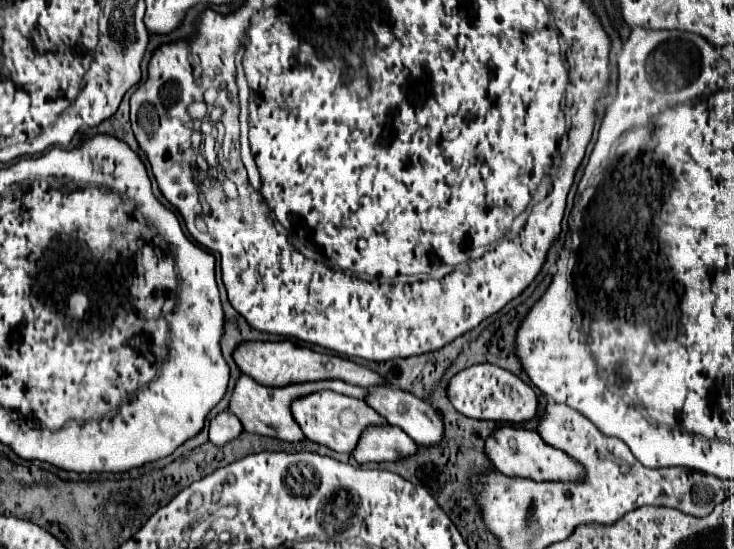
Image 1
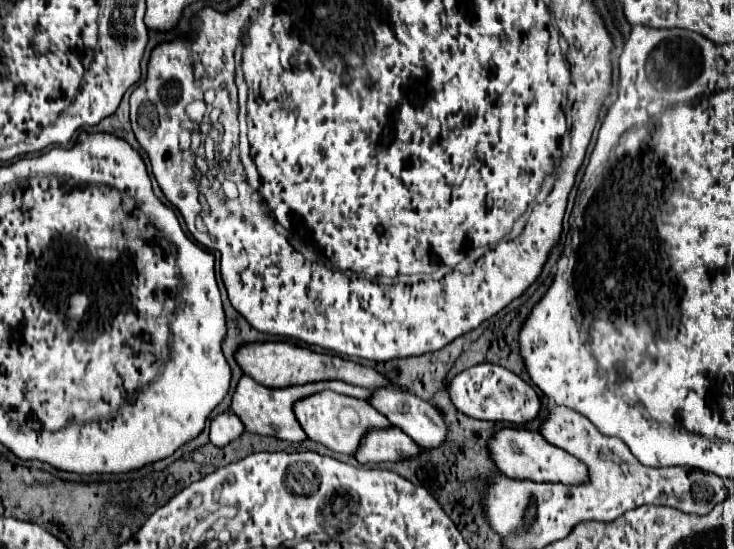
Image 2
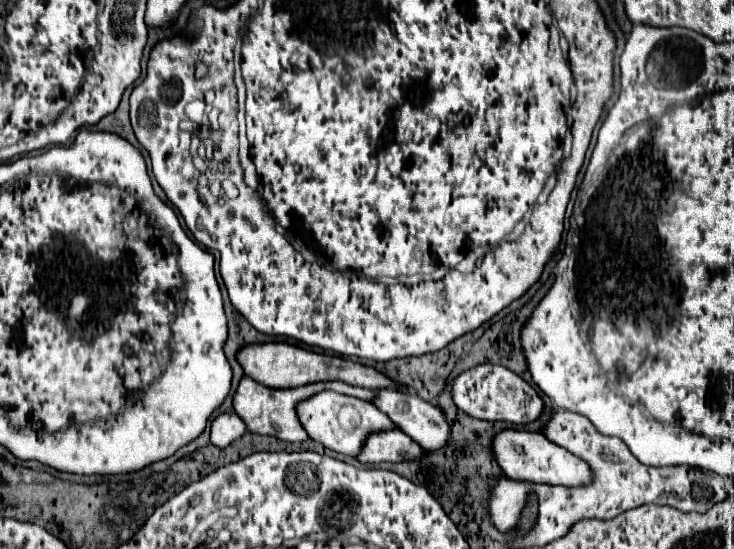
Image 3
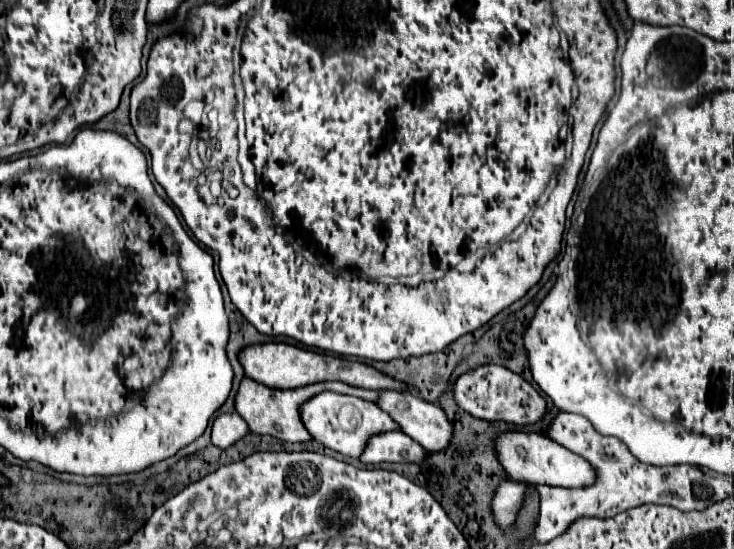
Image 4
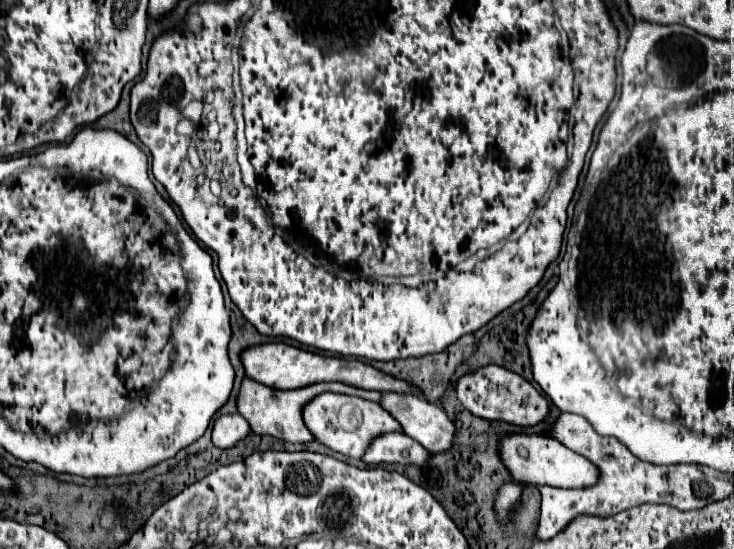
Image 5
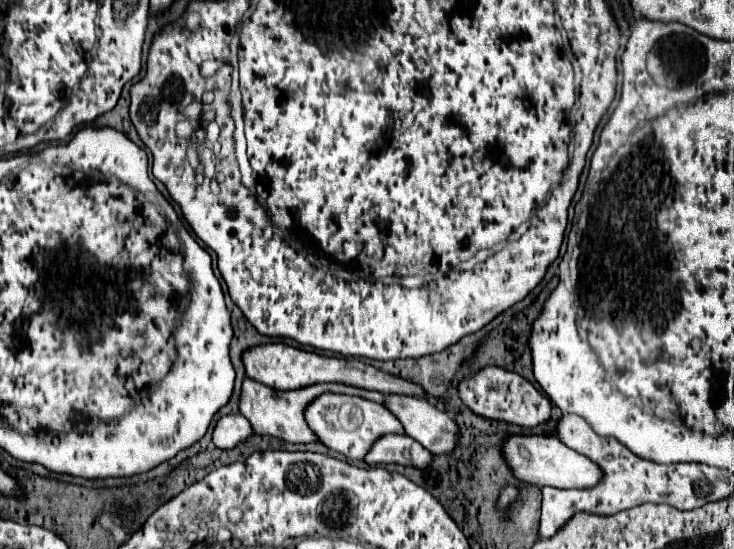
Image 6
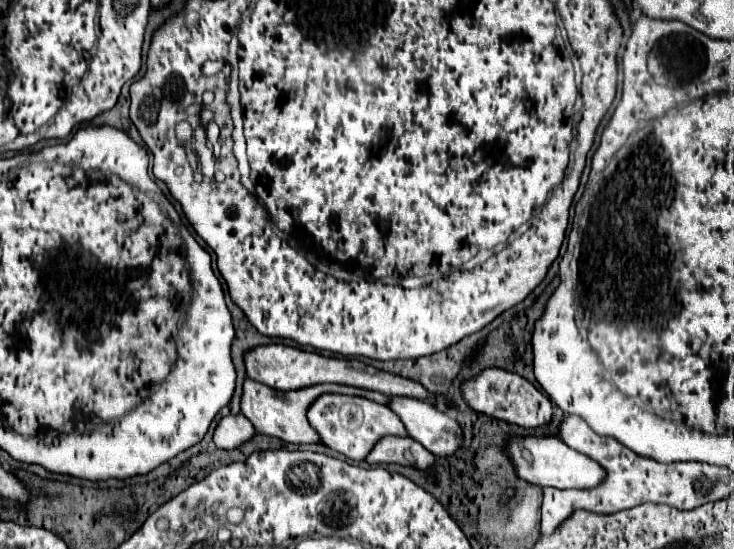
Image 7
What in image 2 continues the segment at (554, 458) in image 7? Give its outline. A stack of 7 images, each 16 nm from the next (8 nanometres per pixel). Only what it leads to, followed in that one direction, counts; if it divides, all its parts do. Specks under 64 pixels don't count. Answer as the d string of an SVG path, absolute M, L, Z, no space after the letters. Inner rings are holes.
M504 428L490 440L490 454L500 472L508 478L520 478L520 480L532 480L532 482L550 482L550 484L586 484L590 480L588 466L578 460L576 456L568 454L566 450L550 444L540 436L540 432L528 432L528 430L514 430Z

